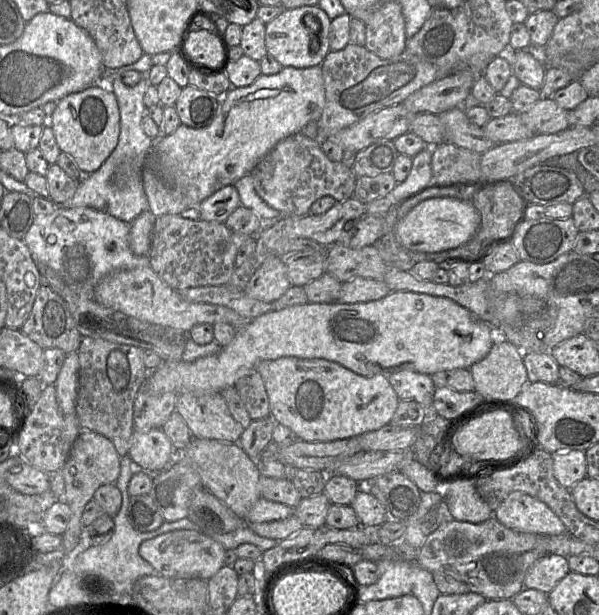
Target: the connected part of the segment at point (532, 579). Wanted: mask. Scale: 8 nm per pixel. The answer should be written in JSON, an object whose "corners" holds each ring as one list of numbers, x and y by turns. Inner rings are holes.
{"corners":[[554,553,547,554,528,569,524,587,549,594,569,572,567,557]]}

